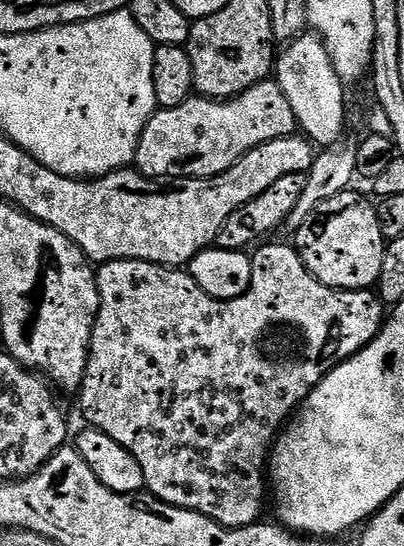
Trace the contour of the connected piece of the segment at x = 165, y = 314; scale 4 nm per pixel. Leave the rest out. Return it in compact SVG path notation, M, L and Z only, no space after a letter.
M260 244L254 250L255 270L251 289L232 301L218 301L205 295L205 291L201 291L201 287L197 287L197 283L191 278L190 272L179 267L148 261L102 262L97 269L99 310L91 336L91 354L87 360L82 386L77 393L86 424L109 435L109 439L117 439L117 443L121 443L121 447L125 447L125 451L129 451L129 455L133 455L133 459L141 463L141 471L145 471L146 492L170 505L205 515L218 525L230 529L256 524L262 518L259 516L263 513L263 496L266 493L268 496L269 493L269 477L265 470L268 468L271 446L276 437L303 400L322 383L324 375L350 359L354 353L362 351L378 335L385 320L385 306L374 292L340 291L325 287L305 267L294 244L271 244Z

